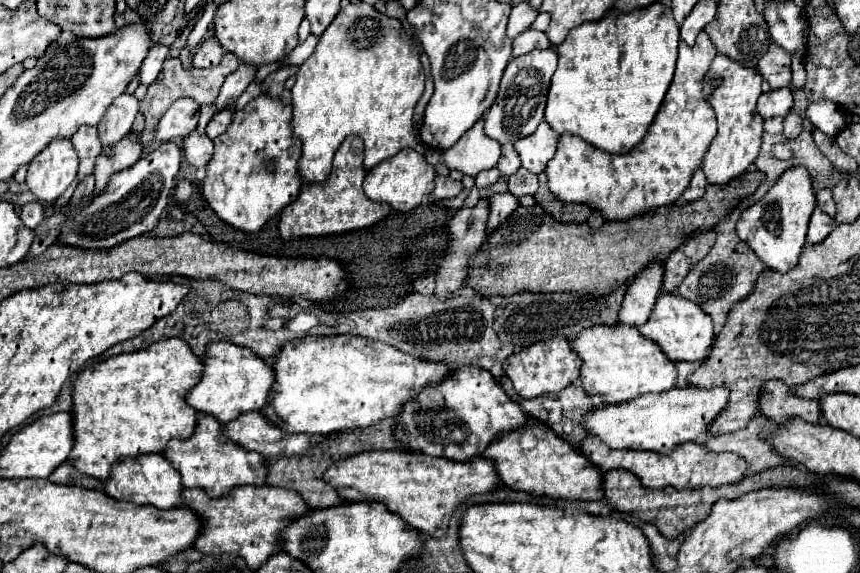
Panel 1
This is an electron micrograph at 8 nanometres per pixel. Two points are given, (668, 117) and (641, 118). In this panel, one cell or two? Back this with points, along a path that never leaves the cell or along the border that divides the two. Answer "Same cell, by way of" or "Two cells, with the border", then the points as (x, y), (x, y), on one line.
Two cells, with the border (624, 154), (634, 149), (635, 146), (639, 145), (639, 142), (644, 140), (649, 126), (651, 126), (655, 116), (658, 114), (673, 78)

